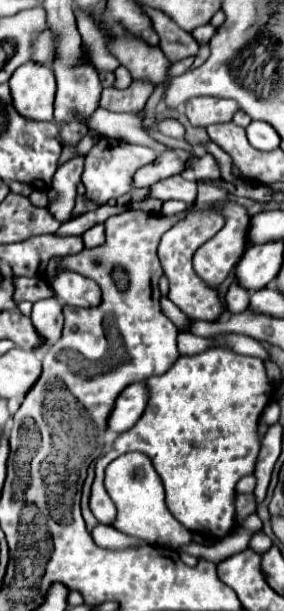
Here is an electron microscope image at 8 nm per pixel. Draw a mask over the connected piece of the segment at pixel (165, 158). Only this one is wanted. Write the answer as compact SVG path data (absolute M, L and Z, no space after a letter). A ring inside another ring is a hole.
M167 150L163 152L155 162L139 168L133 176L133 190L139 190L139 188L149 188L151 184L163 180L163 178L169 178L169 176L175 176L179 172L183 172L183 166L185 162L189 160L191 156L185 152L185 150Z

